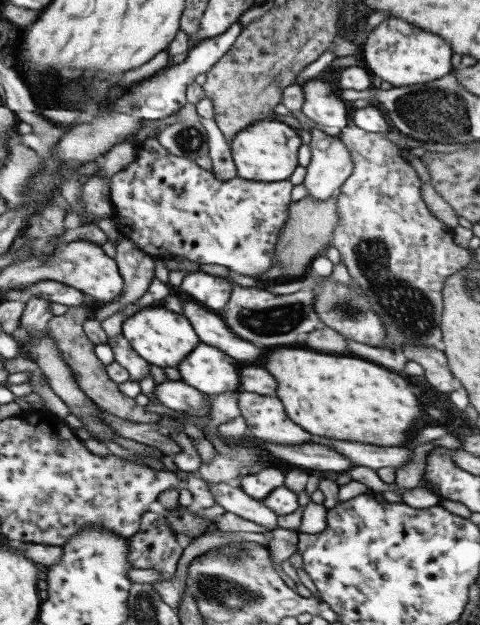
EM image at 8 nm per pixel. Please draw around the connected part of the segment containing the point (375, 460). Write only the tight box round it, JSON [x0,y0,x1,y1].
[308,436,412,468]

